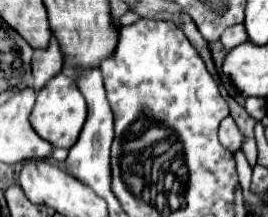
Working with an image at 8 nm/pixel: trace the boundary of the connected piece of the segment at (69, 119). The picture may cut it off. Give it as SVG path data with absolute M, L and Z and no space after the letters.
M63 73L57 75L55 79L51 79L47 83L47 87L43 87L37 93L37 103L31 113L31 125L39 133L39 137L49 141L53 147L71 149L77 143L77 137L83 129L85 119L87 119L87 103L83 99L81 91L75 87L75 81L65 77Z

